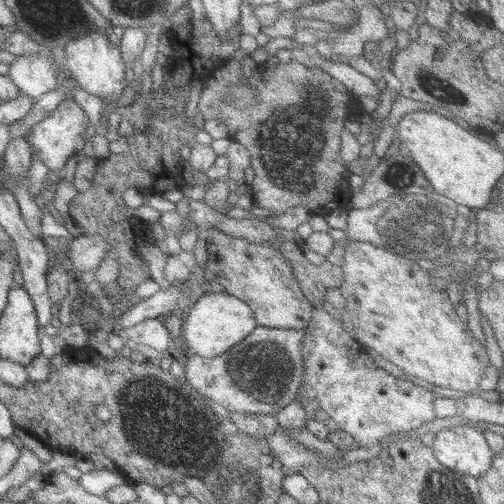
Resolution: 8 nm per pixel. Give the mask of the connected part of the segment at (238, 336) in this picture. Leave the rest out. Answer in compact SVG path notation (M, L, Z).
M224 292L203 294L194 307L187 310L181 328L182 342L188 346L188 355L216 358L246 338L257 326L252 309L242 300Z

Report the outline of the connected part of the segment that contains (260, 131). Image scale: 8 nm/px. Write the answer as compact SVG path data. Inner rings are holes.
M229 57L204 80L198 113L204 120L223 120L229 134L228 139L248 149L251 167L255 172L251 182L254 205L270 210L271 216L279 216L292 207L304 205L310 214L324 217L331 211L348 208L353 196L348 182L351 173L344 172L345 168L339 161L341 130L345 128L344 122L348 116L354 114L350 102L350 90L318 66L306 68L291 60L288 63L280 62L274 69L260 65L250 77L245 77L239 75L238 62ZM237 78L245 86L251 86L257 96L256 102L246 110L232 107L223 99L229 94L229 84Z

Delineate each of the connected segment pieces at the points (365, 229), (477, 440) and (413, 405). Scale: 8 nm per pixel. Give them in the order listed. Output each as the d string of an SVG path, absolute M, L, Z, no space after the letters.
M378 202L370 210L352 210L347 218L346 240L368 242L376 247L388 244L375 222L384 214L384 202Z
M471 423L445 428L431 447L435 459L446 468L477 479L492 464L493 452L483 430Z
M322 305L313 308L311 322L305 328L301 345L304 370L296 400L302 407L314 400L318 404L318 413L323 415L325 420L334 420L347 441L356 440L361 447L375 450L378 442L388 435L408 436L411 430L420 428L437 418L435 396L431 390L405 380L403 377L398 379L380 368L376 360L373 360L361 344L346 331L344 319L334 319Z

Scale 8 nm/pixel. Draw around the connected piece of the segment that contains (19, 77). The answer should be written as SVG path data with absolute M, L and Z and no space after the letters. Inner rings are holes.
M39 53L17 56L9 67L7 77L18 87L19 92L34 101L58 85L60 77L54 63Z

